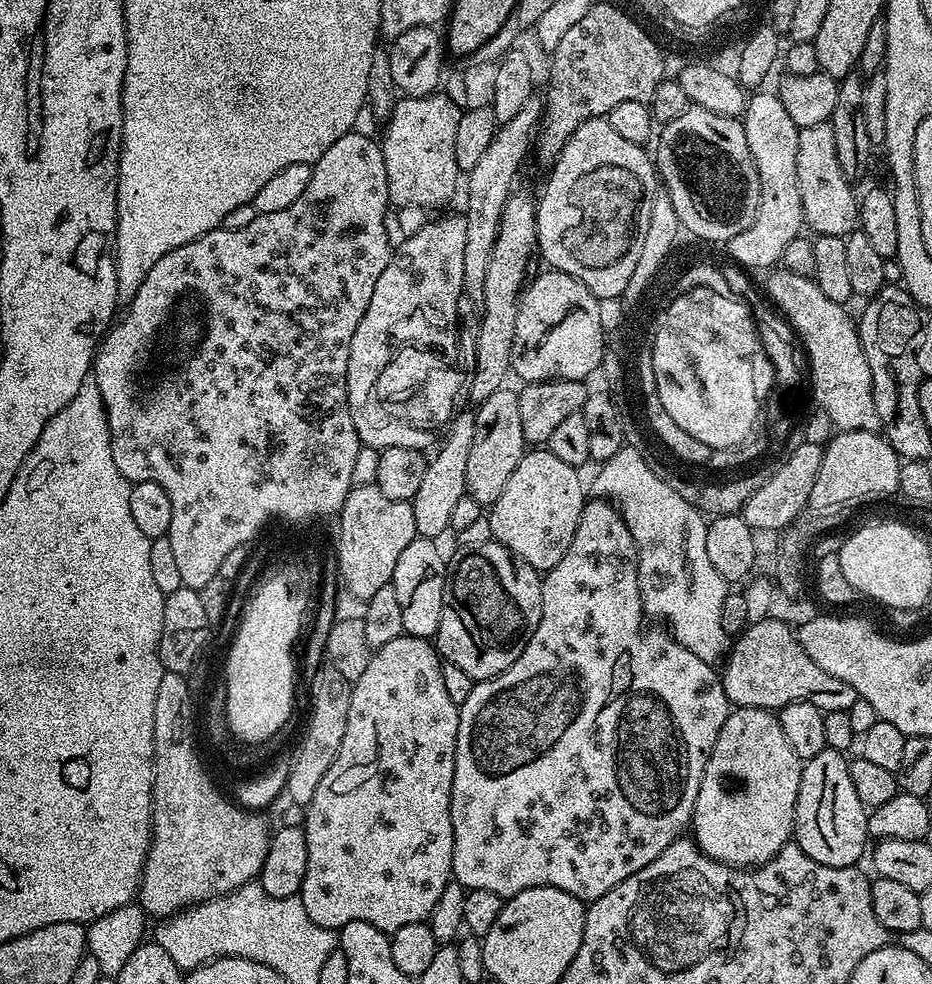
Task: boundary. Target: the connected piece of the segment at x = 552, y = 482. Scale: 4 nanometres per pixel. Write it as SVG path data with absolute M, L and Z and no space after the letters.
M547 447L525 451L518 466L514 466L514 474L510 474L510 482L490 505L492 513L487 513L492 540L509 548L541 574L558 566L562 554L574 542L574 530L578 530L586 503L586 484L580 481L580 475L577 469L554 458Z

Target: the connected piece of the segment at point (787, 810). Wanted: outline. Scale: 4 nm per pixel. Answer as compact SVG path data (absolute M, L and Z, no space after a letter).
M736 708L729 711L726 722L714 742L712 752L708 755L708 761L702 774L702 782L698 786L698 802L694 802L694 814L690 825L691 835L694 837L694 843L710 858L720 860L723 864L733 866L759 866L773 860L782 850L785 844L789 843L794 836L794 825L796 822L796 803L798 802L798 786L802 778L802 762L798 754L794 754L794 749L790 747L790 742L786 742L786 734L782 734L782 726L779 719L767 708Z

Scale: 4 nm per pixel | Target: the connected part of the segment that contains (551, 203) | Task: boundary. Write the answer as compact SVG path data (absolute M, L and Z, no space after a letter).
M607 119L599 120L583 120L578 126L578 130L574 130L574 134L568 136L568 140L562 146L562 150L554 163L551 165L552 173L548 176L548 181L544 184L544 193L538 196L536 205L536 247L539 255L544 255L544 260L549 269L565 272L574 277L578 282L585 284L597 300L607 302L617 296L623 297L626 286L630 282L630 274L634 274L634 266L638 266L638 257L642 251L642 245L646 238L646 230L650 227L650 210L656 201L656 193L658 191L658 173L653 157L644 153L645 149L634 142L626 142L626 138L621 138L614 131L614 126L610 126Z

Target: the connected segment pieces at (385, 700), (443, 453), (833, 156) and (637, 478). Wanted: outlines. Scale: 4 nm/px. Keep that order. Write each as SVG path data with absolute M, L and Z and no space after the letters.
M407 634L394 638L394 642L386 642L386 646L375 649L370 664L362 676L353 683L350 694L350 714L346 718L346 734L342 734L342 746L330 766L326 770L326 778L318 782L318 790L314 790L314 798L306 806L308 812L302 821L306 834L306 878L300 887L299 898L302 906L306 906L306 914L318 922L318 926L338 930L346 926L346 922L370 922L385 934L397 932L402 926L410 926L410 922L425 922L432 915L435 904L442 896L449 881L453 879L452 859L454 858L454 830L450 822L450 794L454 782L454 758L458 742L458 722L460 709L446 692L442 657L431 639L423 640Z
M471 411L464 412L455 417L452 423L447 425L446 433L448 437L444 440L444 445L440 449L435 449L436 457L433 455L426 466L426 475L422 478L418 486L418 494L414 494L411 506L414 510L414 526L417 537L420 538L440 538L443 532L450 529L450 517L452 517L454 506L458 503L458 498L466 495L466 461L470 458L470 446L474 446L474 434L476 433L476 417Z
M831 123L806 126L798 134L798 192L802 194L805 225L821 236L843 236L858 224L858 196L852 193L853 181L838 162Z
M626 446L614 454L614 458L603 461L600 468L590 480L590 492L596 498L611 498L624 513L624 521L636 543L636 561L638 562L638 586L642 594L645 617L665 620L669 624L671 635L690 654L698 654L698 658L709 662L716 662L729 651L730 633L722 630L722 606L726 602L730 591L729 581L714 570L710 558L706 555L706 530L709 521L705 513L698 511L686 498L674 494L670 490L667 479L659 476L648 465L648 460L632 446Z

